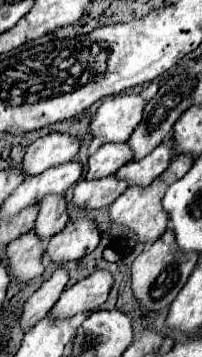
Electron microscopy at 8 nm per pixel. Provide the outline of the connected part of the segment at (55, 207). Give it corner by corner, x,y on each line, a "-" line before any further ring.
46,195
46,199
40,201
40,213
34,231
42,235
42,241
48,241
52,235
62,231
66,223
68,223
68,209
64,195

